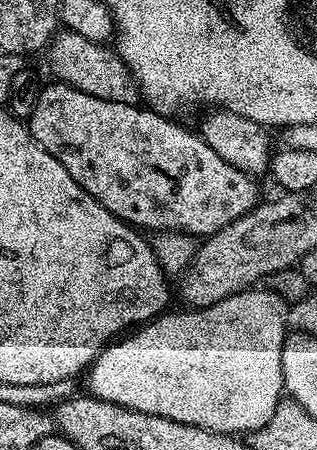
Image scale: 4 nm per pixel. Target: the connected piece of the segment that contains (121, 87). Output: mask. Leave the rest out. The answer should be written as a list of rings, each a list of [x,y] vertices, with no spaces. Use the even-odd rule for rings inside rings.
[[[61,30],[49,41],[48,52],[49,68],[57,75],[54,77],[60,83],[71,86],[75,90],[83,90],[83,94],[91,94],[91,98],[103,98],[107,102],[123,102],[124,104],[138,103],[137,81],[133,79],[131,70],[116,50],[91,42],[83,38],[83,34]]]

